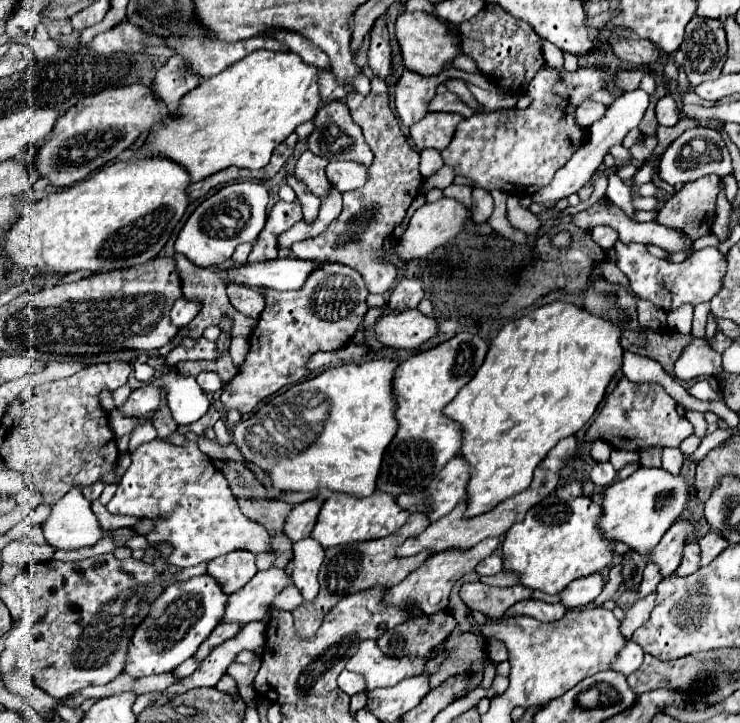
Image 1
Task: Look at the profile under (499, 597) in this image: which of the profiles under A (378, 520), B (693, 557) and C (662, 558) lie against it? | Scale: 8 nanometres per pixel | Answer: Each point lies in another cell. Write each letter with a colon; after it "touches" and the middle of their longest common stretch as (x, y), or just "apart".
A: apart
B: apart
C: apart

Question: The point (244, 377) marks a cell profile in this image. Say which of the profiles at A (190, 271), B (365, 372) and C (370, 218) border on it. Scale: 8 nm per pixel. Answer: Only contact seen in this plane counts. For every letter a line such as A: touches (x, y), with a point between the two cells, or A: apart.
A: touches (253, 329)
B: touches (295, 384)
C: touches (351, 268)

